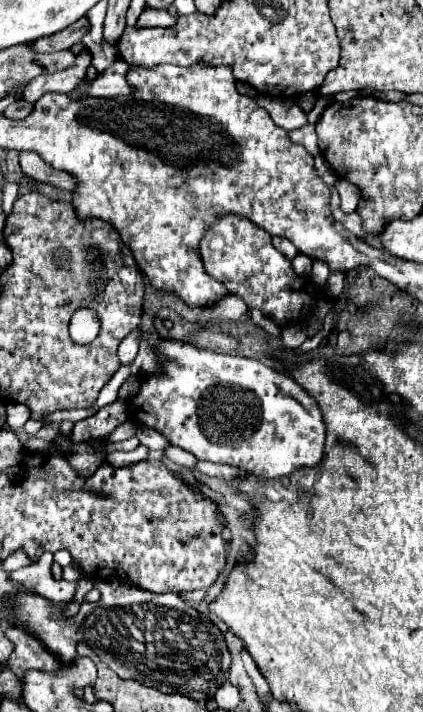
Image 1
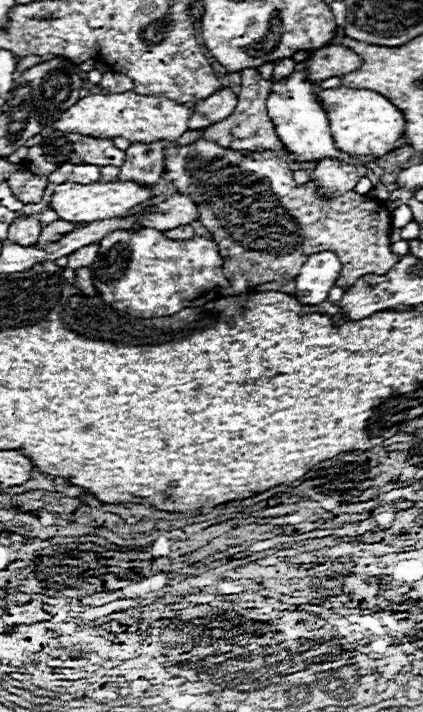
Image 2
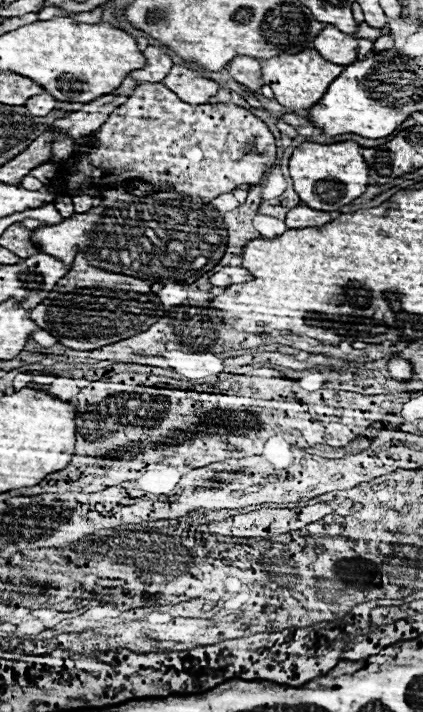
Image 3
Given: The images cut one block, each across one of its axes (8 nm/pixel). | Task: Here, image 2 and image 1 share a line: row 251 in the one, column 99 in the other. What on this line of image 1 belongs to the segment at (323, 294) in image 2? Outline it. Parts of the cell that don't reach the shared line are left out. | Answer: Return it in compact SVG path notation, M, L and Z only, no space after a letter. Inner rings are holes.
M80 308L70 320L70 338L76 344L90 344L98 336L100 324L92 310Z

